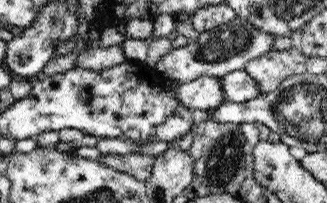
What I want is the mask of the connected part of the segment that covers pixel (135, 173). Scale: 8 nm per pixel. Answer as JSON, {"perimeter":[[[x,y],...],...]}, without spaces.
{"perimeter":[[[139,153],[130,155],[99,154],[98,162],[104,164],[105,167],[128,173],[138,180],[147,182],[153,171],[155,158]]]}

